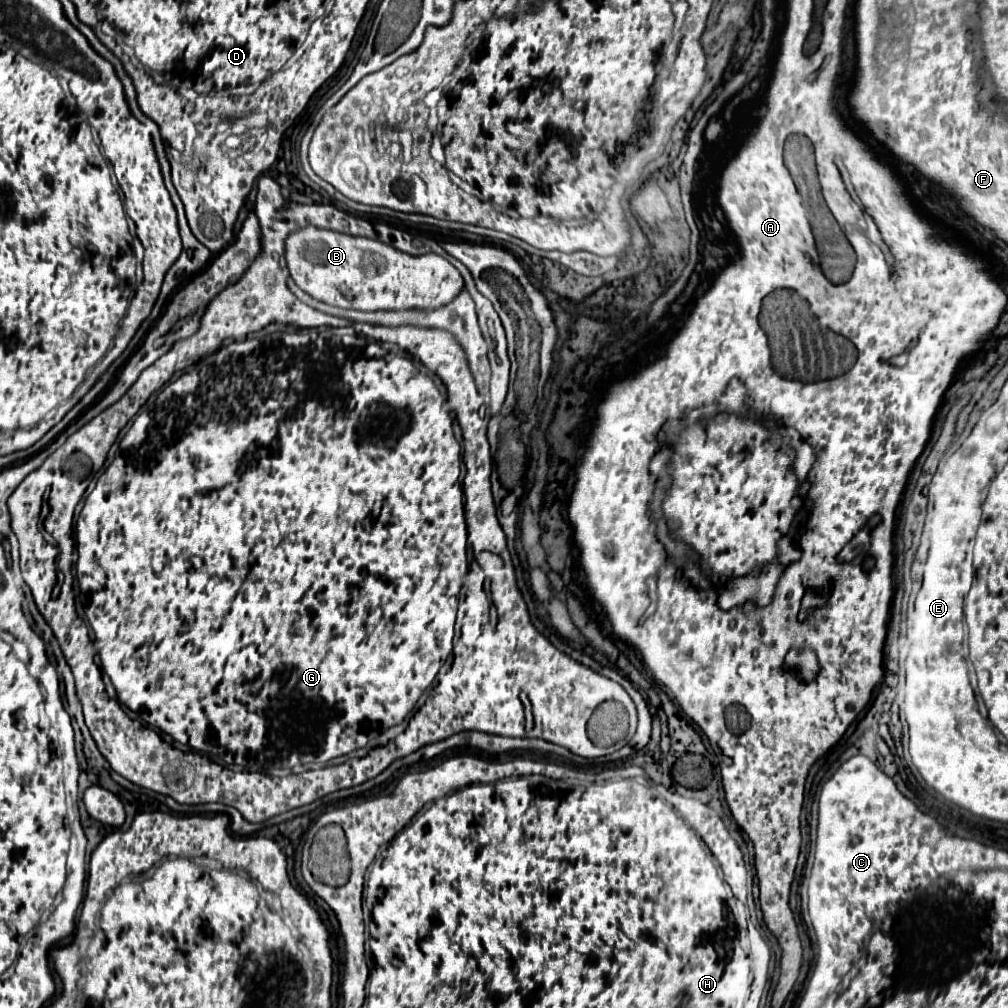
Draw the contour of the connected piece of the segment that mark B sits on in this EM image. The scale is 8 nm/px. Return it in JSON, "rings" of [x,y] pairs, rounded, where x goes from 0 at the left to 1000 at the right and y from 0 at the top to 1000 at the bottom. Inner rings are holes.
{"rings":[[[311,223],[295,225],[283,237],[283,259],[289,277],[309,295],[326,303],[372,307],[436,305],[459,285],[455,269],[438,253],[406,253],[366,235],[352,235]]]}

